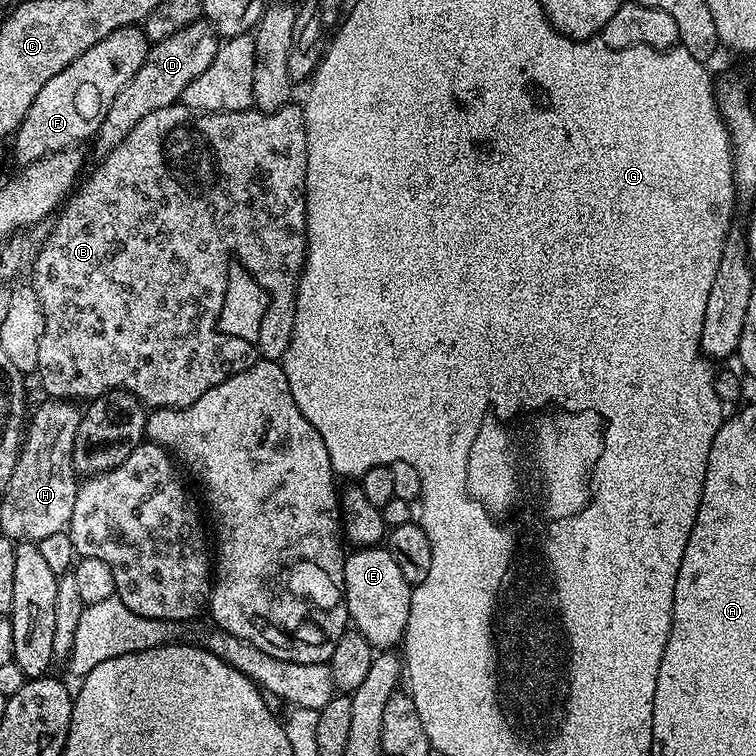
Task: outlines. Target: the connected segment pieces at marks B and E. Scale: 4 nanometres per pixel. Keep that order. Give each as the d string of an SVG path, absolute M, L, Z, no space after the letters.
M177 102L166 106L162 110L154 110L154 114L146 114L114 150L103 153L100 165L93 170L88 181L71 193L67 202L63 205L60 217L56 220L56 225L51 225L48 236L44 240L44 245L40 248L40 253L36 255L36 261L30 269L30 285L36 291L38 302L41 303L42 314L44 315L44 332L38 342L38 358L36 372L40 376L40 384L44 387L44 396L53 400L67 400L69 402L91 402L98 396L105 396L113 390L129 392L140 399L141 404L149 409L154 408L185 408L190 406L190 402L198 402L206 390L218 386L226 378L230 378L235 372L246 370L249 364L256 364L259 360L279 361L283 357L284 351L290 346L292 337L292 327L294 326L294 314L296 313L296 287L300 281L300 271L304 269L304 255L308 253L308 231L306 230L306 162L308 161L308 147L306 146L306 122L304 121L303 107L289 102L284 108L277 112L261 112L259 110L249 110L247 112L191 112L182 102Z
M384 546L356 548L344 557L344 601L351 627L361 632L373 649L392 650L404 639L410 618L413 585L402 578L398 562Z

